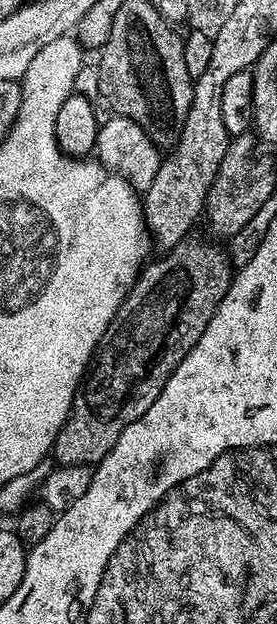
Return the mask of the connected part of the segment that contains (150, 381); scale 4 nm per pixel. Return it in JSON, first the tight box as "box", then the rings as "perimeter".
{"box":[53,241,233,467],"perimeter":[[[214,241],[178,242],[171,250],[166,251],[155,263],[144,265],[134,286],[126,291],[120,301],[119,311],[111,317],[107,331],[101,336],[99,347],[91,357],[91,365],[87,368],[79,391],[71,405],[69,416],[57,432],[53,447],[53,457],[59,466],[94,467],[119,442],[121,432],[133,424],[161,396],[171,373],[185,360],[185,356],[201,340],[209,320],[217,312],[225,292],[229,292],[233,277],[233,263],[228,251],[223,250]]]}

